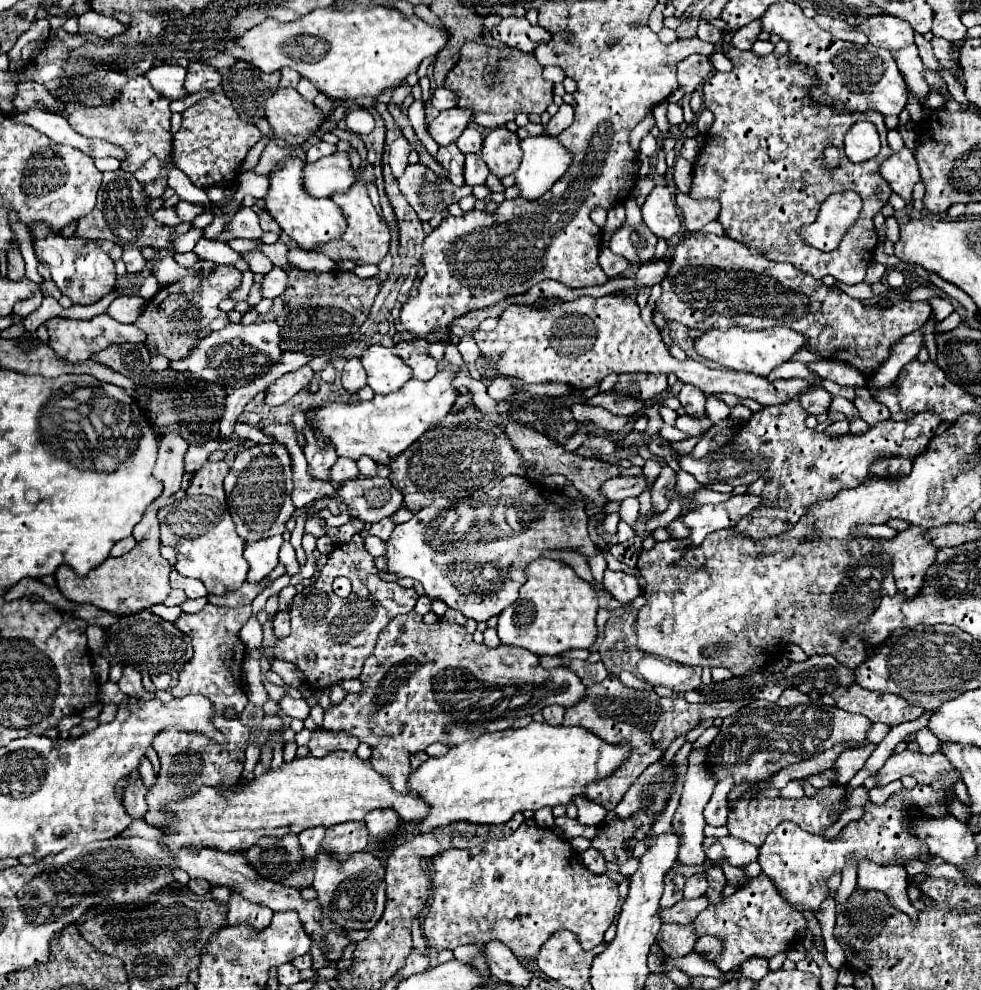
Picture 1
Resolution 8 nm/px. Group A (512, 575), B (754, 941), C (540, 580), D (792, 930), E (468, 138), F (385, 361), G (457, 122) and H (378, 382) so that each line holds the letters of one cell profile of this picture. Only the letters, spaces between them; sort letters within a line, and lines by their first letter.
A
B D
C
E
F H
G

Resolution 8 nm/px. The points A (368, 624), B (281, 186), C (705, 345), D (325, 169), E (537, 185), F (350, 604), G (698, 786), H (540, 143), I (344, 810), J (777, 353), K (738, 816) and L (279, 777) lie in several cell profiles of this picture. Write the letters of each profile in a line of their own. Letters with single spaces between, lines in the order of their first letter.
A F
B
C J
D
E H
G
I L
K

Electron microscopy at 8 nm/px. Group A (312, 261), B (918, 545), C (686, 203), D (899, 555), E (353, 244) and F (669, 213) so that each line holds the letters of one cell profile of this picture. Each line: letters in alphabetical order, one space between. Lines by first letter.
A
B D
C
E
F

